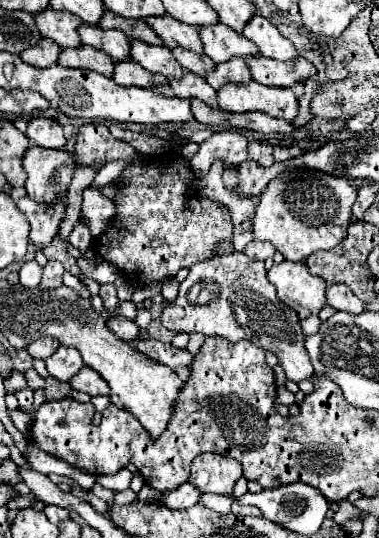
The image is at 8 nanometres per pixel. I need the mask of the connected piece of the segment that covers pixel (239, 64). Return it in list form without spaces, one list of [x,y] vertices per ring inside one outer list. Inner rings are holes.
[[[231,57],[231,61],[217,63],[215,69],[205,77],[205,81],[213,89],[219,89],[225,83],[249,83],[251,81],[251,73],[249,73],[249,67],[245,65],[245,59]]]

